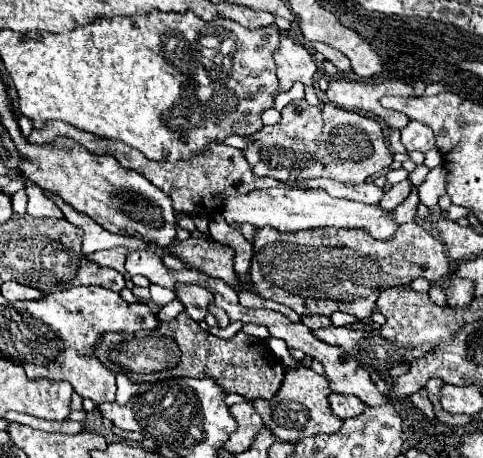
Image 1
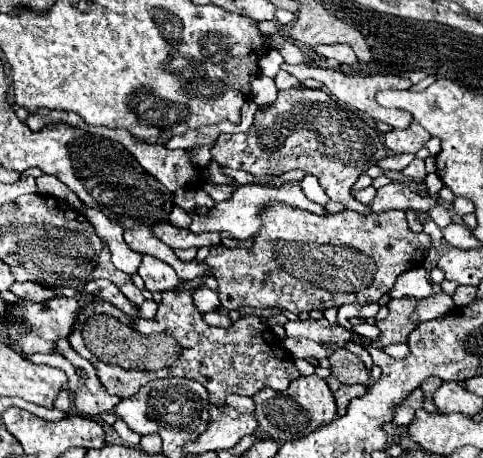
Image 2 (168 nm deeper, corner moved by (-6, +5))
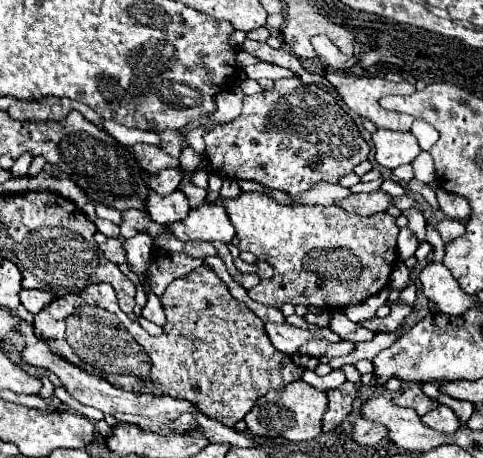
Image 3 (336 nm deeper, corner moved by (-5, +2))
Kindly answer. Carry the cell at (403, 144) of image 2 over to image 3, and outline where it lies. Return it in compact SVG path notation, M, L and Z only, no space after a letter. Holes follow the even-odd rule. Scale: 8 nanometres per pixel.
M377 129L373 133L373 143L377 149L377 153L375 153L377 163L387 169L395 169L399 165L411 163L421 153L419 143L411 133Z

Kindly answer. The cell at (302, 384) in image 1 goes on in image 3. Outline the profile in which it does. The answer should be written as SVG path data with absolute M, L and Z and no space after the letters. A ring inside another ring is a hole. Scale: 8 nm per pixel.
M293 381L285 389L279 391L269 391L257 403L253 409L245 415L247 431L251 437L265 437L265 439L275 439L283 437L287 441L309 441L321 433L321 419L325 415L327 407L327 395L315 387L311 387L305 381Z

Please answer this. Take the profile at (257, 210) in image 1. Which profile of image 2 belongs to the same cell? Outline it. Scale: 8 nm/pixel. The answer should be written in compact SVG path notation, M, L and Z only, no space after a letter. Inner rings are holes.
M288 182L280 188L264 188L264 186L238 186L232 194L230 200L226 202L218 202L214 204L214 208L208 210L208 214L200 216L200 214L194 214L192 216L192 224L190 224L190 230L192 232L224 232L226 236L232 236L236 240L246 240L246 238L252 238L258 230L260 230L260 212L266 204L270 202L282 202L282 204L288 204L292 208L300 208L300 210L308 210L312 214L326 214L324 206L320 204L314 204L310 202L304 192L300 190L300 184L296 182Z

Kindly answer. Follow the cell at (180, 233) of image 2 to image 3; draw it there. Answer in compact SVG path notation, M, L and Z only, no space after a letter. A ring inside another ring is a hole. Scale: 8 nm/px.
M129 209L123 213L123 223L121 223L121 235L125 239L129 237L135 237L137 233L145 231L147 235L151 235L151 239L157 239L159 235L167 233L169 227L167 225L159 225L159 223L153 223L153 219L149 219L149 215L145 211L137 211L137 209Z

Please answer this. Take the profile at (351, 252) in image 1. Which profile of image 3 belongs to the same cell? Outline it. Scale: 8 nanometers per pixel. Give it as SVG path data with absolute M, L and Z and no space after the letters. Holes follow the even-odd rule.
M241 193L237 199L219 199L225 207L237 237L239 251L251 251L257 259L271 263L273 277L261 279L261 283L249 289L249 297L269 307L281 307L283 303L305 305L317 309L341 309L347 305L359 305L367 297L377 295L389 285L389 275L397 263L397 235L399 227L389 213L377 213L371 217L351 215L341 207L299 205L283 207L265 193Z

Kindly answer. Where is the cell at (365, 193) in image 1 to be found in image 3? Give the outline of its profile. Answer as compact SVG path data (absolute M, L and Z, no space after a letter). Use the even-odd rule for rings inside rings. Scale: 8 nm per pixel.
M317 183L313 189L309 189L307 193L303 193L301 197L293 197L297 203L305 203L305 205L339 205L339 201L347 199L351 195L351 189L345 189L341 185L333 185L333 183Z

